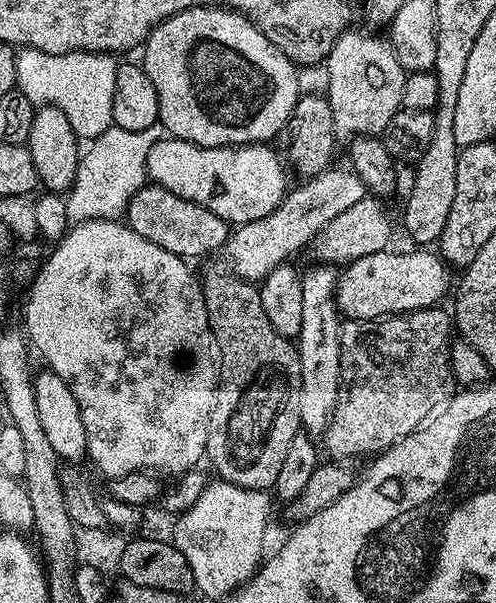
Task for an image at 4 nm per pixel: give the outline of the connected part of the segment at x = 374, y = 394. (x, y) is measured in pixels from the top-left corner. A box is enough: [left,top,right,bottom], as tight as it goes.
[323,306,455,462]

